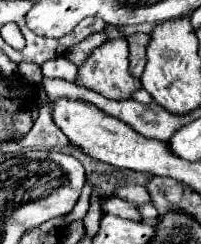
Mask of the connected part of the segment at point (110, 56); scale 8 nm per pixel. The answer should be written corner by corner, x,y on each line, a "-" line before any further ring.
125,38
107,40
103,46
95,48
91,58
79,68
77,82
111,100
129,98
141,88
141,82
129,74
127,56
129,46

